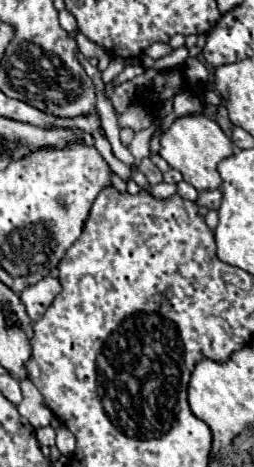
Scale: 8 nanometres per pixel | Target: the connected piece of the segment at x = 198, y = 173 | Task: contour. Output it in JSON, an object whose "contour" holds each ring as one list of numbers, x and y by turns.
{"contour":[[205,114,199,116,183,116,177,118,163,134,161,134,161,150,159,156,175,170,183,174,183,180,195,186,197,190,215,190,221,188,221,176,217,172,217,164,223,158,233,154,233,142,225,136,215,120]]}

